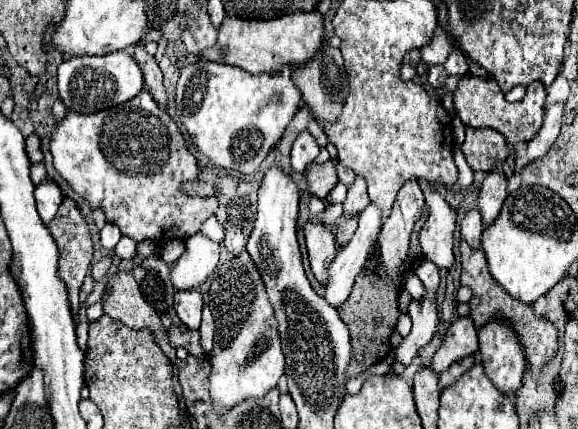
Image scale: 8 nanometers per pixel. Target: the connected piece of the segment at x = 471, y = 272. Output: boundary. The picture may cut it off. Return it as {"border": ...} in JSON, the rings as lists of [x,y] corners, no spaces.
{"border":[[[460,240],[460,256],[462,256],[462,286],[468,286],[472,290],[472,298],[470,298],[468,306],[470,306],[470,316],[474,320],[476,328],[482,328],[482,324],[490,322],[496,316],[506,318],[516,328],[518,338],[520,338],[522,346],[526,348],[526,360],[528,360],[530,370],[534,374],[538,374],[540,368],[550,362],[550,358],[554,356],[554,352],[558,348],[558,342],[556,342],[558,330],[554,328],[552,322],[536,316],[528,304],[522,304],[520,300],[508,296],[508,292],[504,292],[500,288],[500,284],[496,284],[496,280],[492,280],[492,274],[488,272],[488,264],[484,260],[482,248],[472,248],[470,244],[466,244],[466,240]]]}

